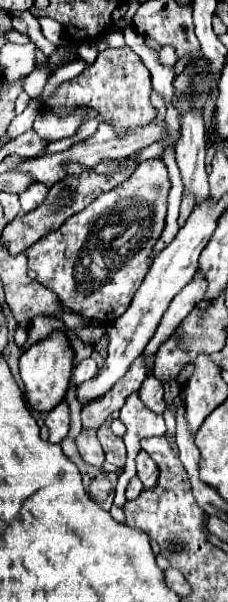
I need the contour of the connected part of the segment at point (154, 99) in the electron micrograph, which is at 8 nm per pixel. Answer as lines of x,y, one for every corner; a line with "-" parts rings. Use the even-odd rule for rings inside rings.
153,90
151,92
150,100
158,112
152,122
164,120
166,114
166,105
162,95

